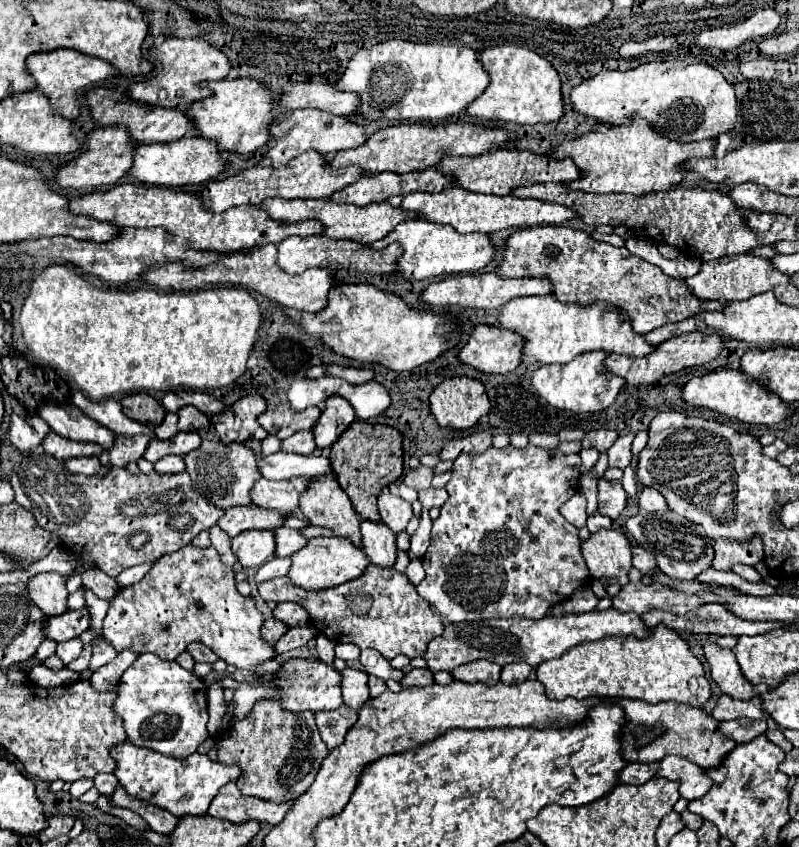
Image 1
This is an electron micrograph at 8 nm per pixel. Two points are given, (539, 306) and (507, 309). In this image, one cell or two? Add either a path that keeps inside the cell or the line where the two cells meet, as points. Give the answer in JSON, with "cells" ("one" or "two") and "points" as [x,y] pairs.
{"cells":"one","points":[[523,307]]}

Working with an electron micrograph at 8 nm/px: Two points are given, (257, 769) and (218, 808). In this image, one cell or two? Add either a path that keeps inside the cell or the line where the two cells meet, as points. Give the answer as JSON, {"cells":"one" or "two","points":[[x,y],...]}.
{"cells":"two","points":[[236,783],[241,794],[245,796],[254,796],[261,798],[261,800],[276,803],[293,801]]}

